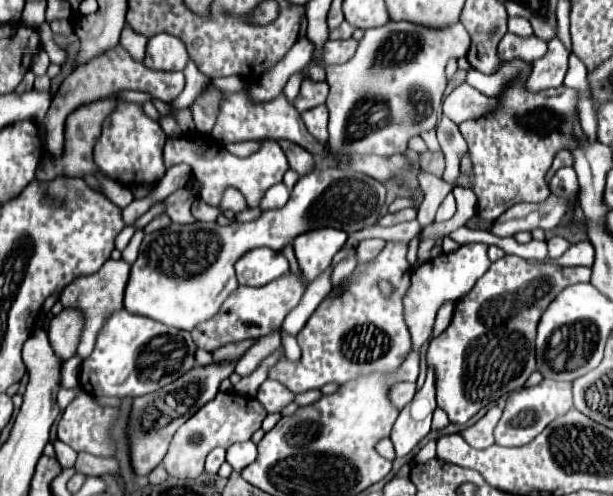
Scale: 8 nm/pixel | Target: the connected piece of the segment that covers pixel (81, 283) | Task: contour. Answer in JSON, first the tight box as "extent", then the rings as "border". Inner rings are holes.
{"extent":[60,260,130,358],"border":[[[108,260],[98,272],[90,274],[90,276],[80,276],[76,278],[72,284],[68,284],[64,288],[64,292],[60,294],[60,300],[64,306],[76,306],[80,310],[84,310],[84,330],[82,330],[82,338],[78,344],[78,352],[82,358],[86,358],[96,344],[96,334],[100,332],[100,326],[108,320],[108,314],[122,310],[122,298],[124,298],[124,288],[130,276],[130,264],[126,264],[124,260]]]}

